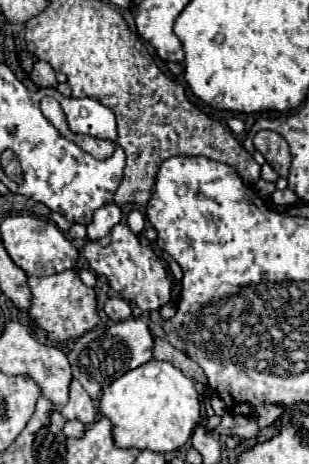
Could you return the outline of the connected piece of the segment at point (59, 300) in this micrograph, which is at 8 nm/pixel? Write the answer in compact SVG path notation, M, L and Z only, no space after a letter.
M74 271L56 273L50 277L28 277L28 285L32 293L28 317L36 327L46 331L50 341L64 343L68 339L76 339L100 323L96 293L86 287Z

